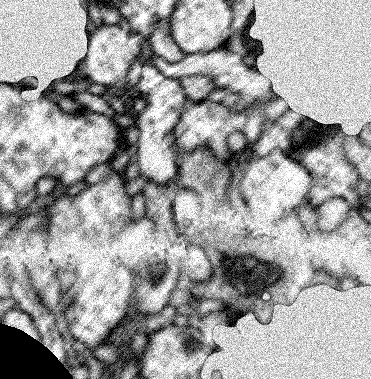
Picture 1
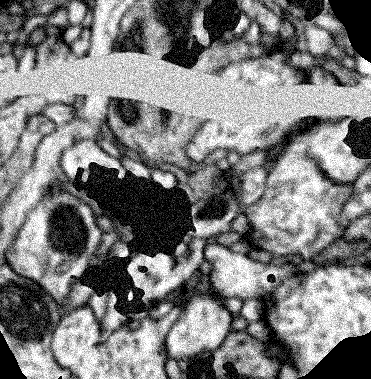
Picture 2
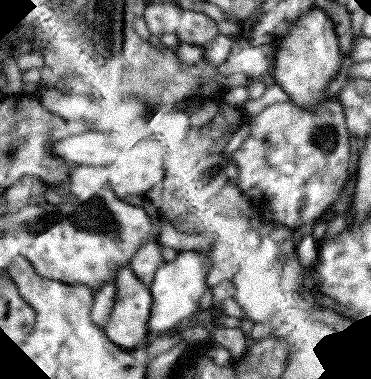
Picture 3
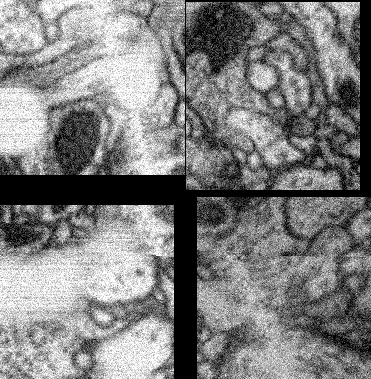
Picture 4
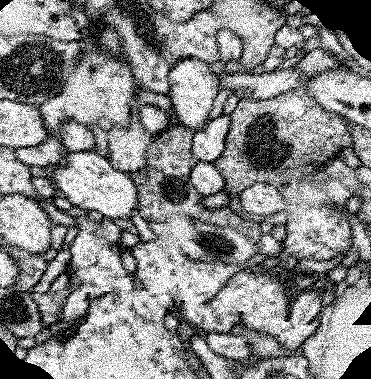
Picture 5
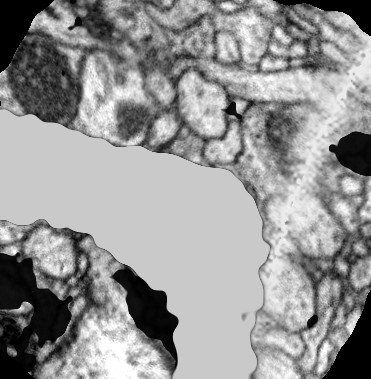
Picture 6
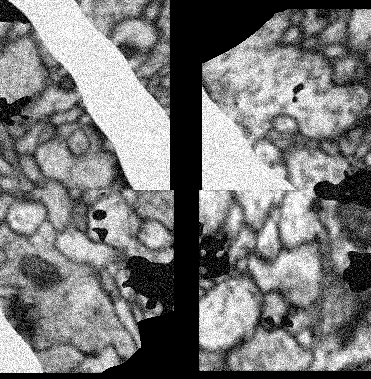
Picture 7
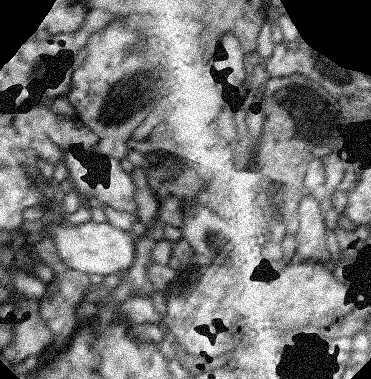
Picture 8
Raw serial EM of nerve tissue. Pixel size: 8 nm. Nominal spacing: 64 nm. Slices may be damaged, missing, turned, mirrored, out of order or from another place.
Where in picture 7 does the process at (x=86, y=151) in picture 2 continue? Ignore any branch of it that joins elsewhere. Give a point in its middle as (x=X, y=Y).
(x=115, y=222)

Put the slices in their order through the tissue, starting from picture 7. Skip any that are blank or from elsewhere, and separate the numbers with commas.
7, 1, 5, 6, 2, 4, 8, 3

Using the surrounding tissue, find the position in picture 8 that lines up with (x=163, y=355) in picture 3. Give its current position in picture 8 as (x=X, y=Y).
(x=43, y=156)

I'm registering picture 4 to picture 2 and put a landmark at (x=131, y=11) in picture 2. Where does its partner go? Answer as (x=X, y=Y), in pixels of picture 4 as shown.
(x=195, y=23)

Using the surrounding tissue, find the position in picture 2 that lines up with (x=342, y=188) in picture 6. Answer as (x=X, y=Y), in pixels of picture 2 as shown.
(x=244, y=31)

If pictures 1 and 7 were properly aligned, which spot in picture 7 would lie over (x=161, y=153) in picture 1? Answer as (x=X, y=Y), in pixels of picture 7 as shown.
(x=220, y=320)

